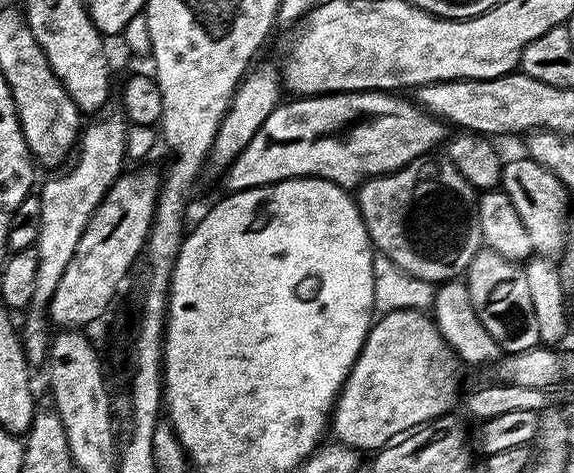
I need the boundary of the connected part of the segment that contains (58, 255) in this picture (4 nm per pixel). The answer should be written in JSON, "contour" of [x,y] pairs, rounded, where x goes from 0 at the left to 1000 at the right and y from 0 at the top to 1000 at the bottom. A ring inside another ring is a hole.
{"contour":[[[178,241],[162,262],[143,275],[141,292],[131,313],[124,342],[105,366],[92,366],[85,381],[68,395],[71,425],[71,474],[63,510],[68,569],[61,573],[61,628],[49,651],[51,668],[40,683],[37,727],[52,770],[77,770],[85,755],[89,732],[89,677],[82,651],[89,628],[96,628],[96,611],[103,611],[103,592],[117,571],[117,558],[131,535],[131,518],[138,518],[138,501],[145,501],[145,484],[152,484],[152,467],[172,442],[186,400],[214,366],[221,345],[218,326],[218,281],[221,254],[216,241]],[[115,359],[115,362],[113,362]],[[113,362],[113,364],[111,364]],[[106,368],[108,370],[99,370]]]}

